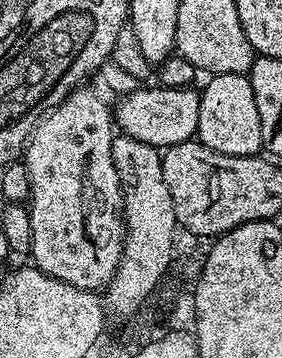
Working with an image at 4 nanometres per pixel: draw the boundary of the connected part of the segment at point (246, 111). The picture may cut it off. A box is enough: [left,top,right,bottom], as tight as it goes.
[196,74,261,157]

